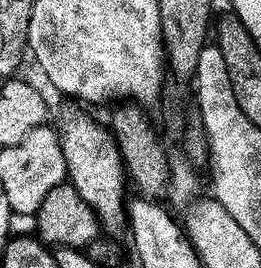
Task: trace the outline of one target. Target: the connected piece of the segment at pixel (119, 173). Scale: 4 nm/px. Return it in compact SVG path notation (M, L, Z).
M76 116L59 133L61 150L65 154L65 166L67 168L67 179L73 188L78 190L81 198L94 210L103 231L108 234L120 234L116 232L125 231L128 224L126 211L126 197L124 198L124 182L126 184L126 171L123 158L120 156L119 146L111 131L98 121L91 120L88 116Z

